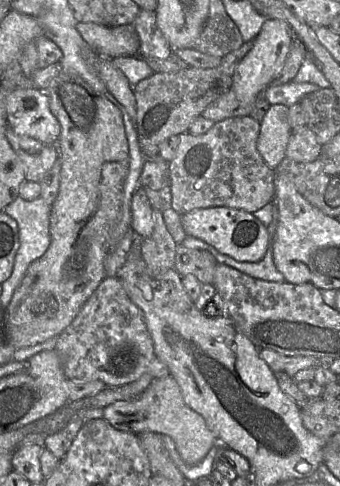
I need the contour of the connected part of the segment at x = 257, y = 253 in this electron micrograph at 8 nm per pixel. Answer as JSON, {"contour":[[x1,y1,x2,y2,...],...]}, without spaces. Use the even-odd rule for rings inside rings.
{"contour":[[230,207,195,209,181,215,181,224,187,236,206,242,221,254,237,261,260,261,268,248,269,235,266,226,251,212,242,209]]}

